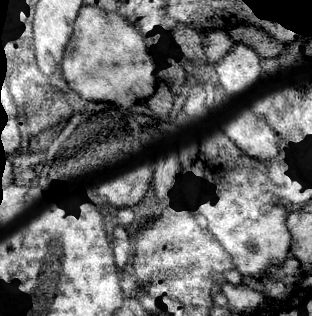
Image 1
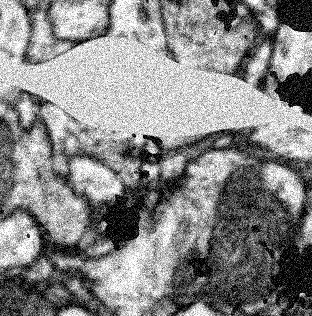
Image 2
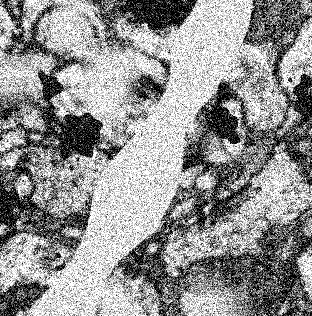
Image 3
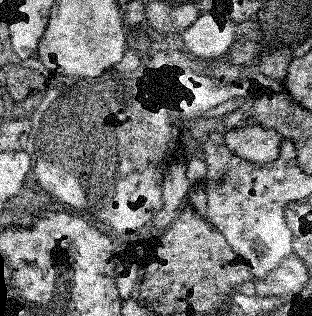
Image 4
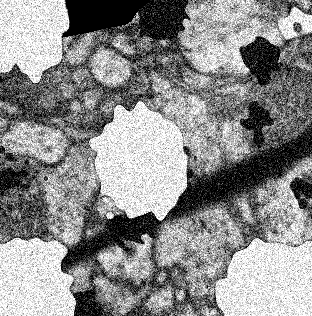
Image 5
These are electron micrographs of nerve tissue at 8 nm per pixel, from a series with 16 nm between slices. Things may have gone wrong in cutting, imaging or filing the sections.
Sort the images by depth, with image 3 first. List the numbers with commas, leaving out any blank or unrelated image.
3, 5, 1, 2, 4

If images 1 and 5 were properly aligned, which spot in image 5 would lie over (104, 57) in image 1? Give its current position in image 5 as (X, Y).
(228, 28)

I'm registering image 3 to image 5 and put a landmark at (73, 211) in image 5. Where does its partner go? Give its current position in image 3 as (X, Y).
(235, 72)

